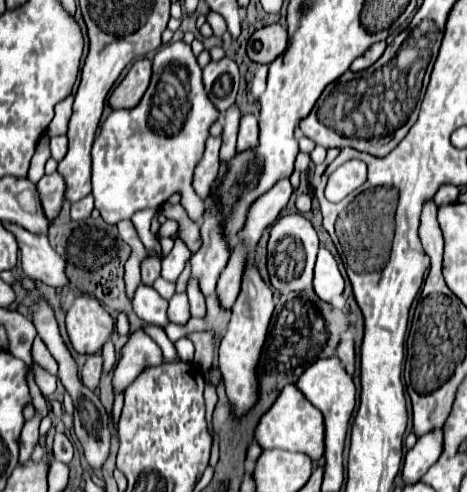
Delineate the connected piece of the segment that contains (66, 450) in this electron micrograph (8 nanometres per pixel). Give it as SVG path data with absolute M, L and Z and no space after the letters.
M56 432L56 436L54 436L54 458L64 464L68 464L72 460L72 442L60 432Z

